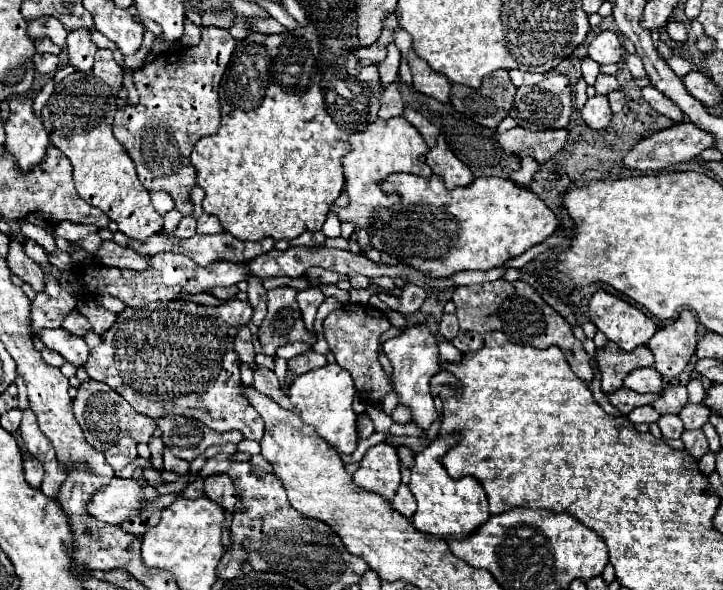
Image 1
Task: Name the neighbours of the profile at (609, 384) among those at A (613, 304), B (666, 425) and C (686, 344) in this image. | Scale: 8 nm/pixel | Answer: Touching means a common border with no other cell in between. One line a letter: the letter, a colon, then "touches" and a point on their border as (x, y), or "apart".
A: touches (622, 348)
B: apart
C: touches (652, 355)

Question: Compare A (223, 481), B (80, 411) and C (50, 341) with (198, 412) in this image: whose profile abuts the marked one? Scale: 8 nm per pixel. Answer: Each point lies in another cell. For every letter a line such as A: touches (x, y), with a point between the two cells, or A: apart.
A: apart
B: touches (123, 398)
C: touches (88, 350)

